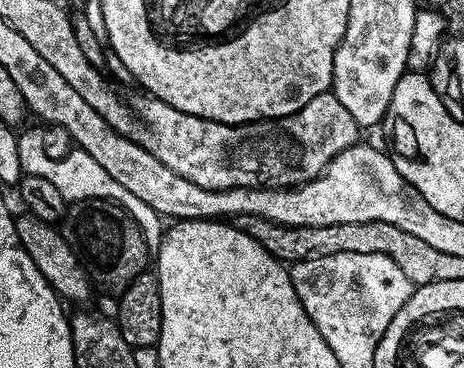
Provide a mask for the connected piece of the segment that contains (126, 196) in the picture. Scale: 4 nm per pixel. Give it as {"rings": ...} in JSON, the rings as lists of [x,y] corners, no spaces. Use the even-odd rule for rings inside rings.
{"rings":[[[39,130],[20,133],[18,142],[23,174],[41,176],[41,180],[49,180],[49,184],[54,184],[57,192],[61,192],[61,196],[67,199],[68,203],[84,202],[90,198],[106,198],[108,202],[116,202],[135,221],[137,228],[141,228],[148,247],[159,247],[165,229],[164,219],[157,212],[153,212],[153,208],[149,208],[145,200],[137,200],[133,192],[121,188],[121,184],[117,184],[117,180],[113,180],[113,176],[109,176],[109,172],[105,172],[105,168],[101,168],[101,164],[97,164],[93,156],[89,156],[89,152],[75,148],[72,149],[72,154],[67,154],[64,158],[50,158],[47,155],[47,146],[43,143],[43,134]]]}

